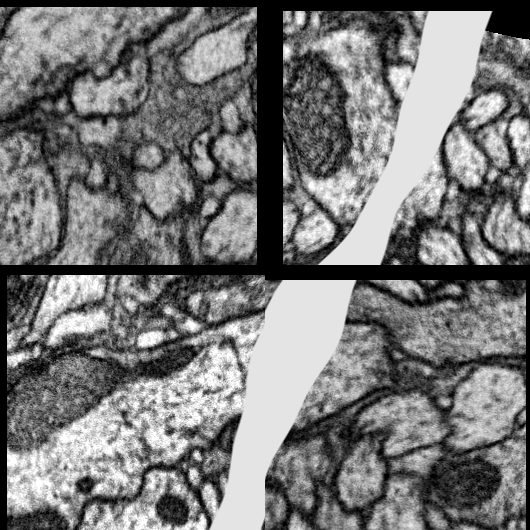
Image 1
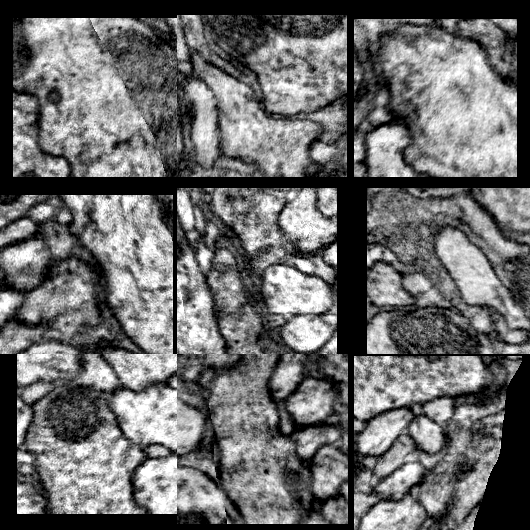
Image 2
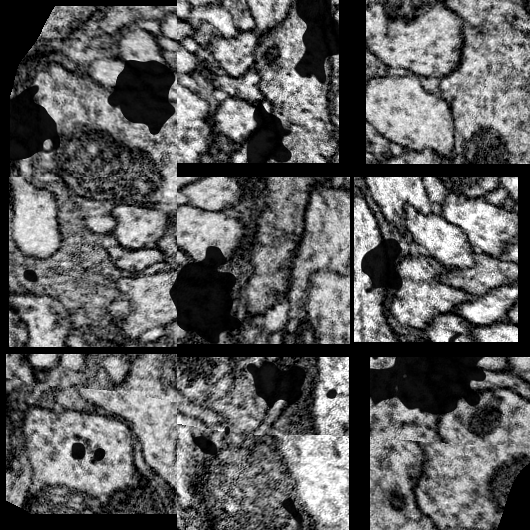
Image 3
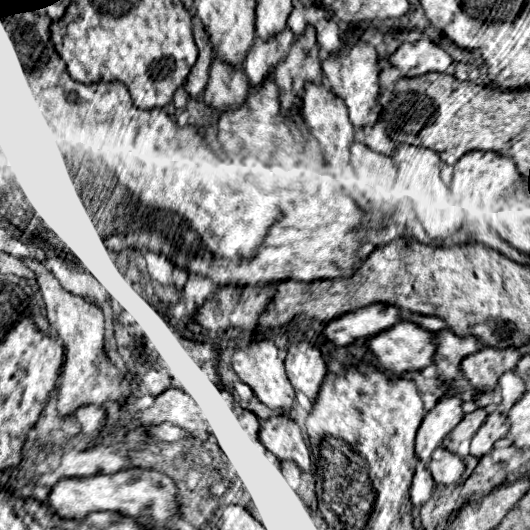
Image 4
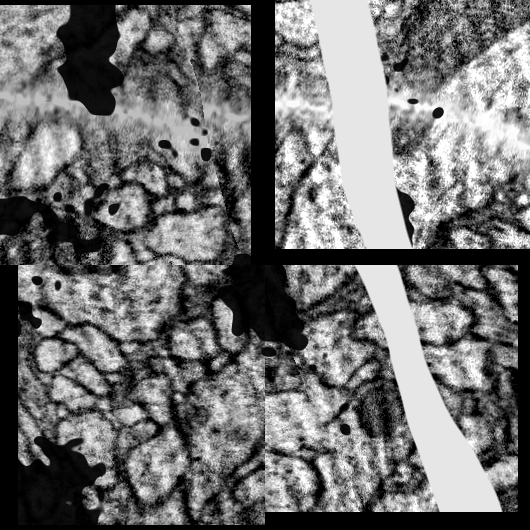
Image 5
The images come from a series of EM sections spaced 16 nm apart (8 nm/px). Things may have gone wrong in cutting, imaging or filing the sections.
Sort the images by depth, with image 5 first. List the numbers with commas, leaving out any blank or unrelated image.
5, 3, 4, 1, 2

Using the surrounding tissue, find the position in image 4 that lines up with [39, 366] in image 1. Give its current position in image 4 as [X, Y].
[41, 240]

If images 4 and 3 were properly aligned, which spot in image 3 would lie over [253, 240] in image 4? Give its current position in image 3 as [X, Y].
[329, 280]

